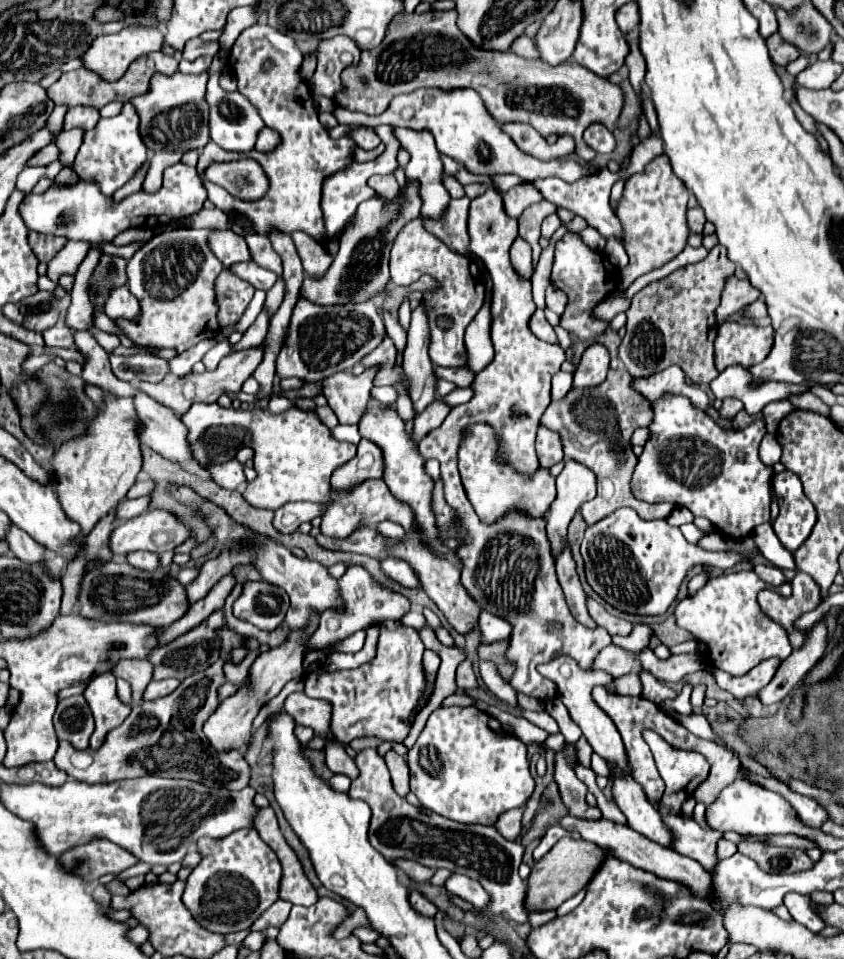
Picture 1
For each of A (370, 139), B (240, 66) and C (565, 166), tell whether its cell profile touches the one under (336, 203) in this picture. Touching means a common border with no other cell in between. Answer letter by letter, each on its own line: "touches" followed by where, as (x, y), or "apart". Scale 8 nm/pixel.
A: touches (377, 133)
B: touches (320, 197)
C: touches (384, 125)

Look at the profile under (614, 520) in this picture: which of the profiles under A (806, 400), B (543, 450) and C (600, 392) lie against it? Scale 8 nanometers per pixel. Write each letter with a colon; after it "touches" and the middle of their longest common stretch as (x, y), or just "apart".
A: apart
B: apart
C: touches (629, 507)

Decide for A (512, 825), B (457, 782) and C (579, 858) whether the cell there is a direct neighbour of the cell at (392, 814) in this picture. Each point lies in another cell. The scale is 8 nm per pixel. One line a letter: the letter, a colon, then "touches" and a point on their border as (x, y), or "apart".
A: touches (504, 835)
B: touches (456, 821)
C: touches (523, 899)

